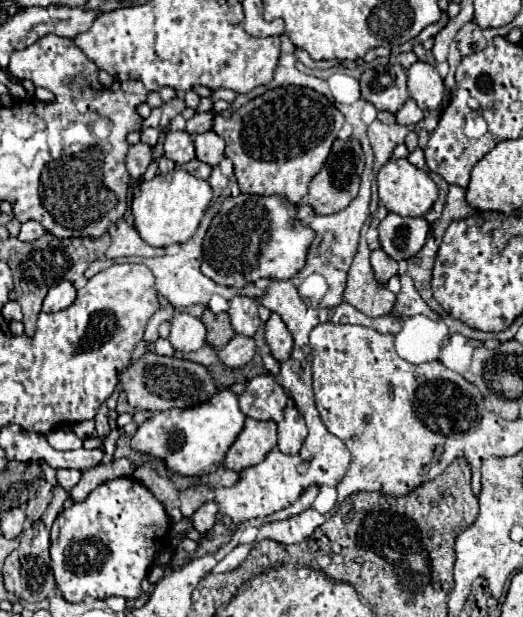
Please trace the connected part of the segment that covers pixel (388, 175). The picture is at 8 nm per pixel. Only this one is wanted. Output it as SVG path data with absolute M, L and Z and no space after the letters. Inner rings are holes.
M390 158L378 172L378 194L380 202L388 208L388 212L400 216L424 216L438 198L436 182L416 166L412 166L406 158Z

